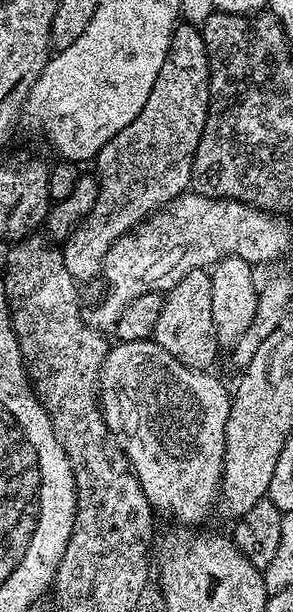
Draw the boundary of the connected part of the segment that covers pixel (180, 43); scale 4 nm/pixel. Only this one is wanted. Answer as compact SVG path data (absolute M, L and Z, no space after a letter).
M180 24L171 37L171 47L161 72L157 72L157 84L145 100L145 108L105 148L101 148L93 166L99 179L97 200L89 216L62 243L65 268L76 280L98 279L105 256L118 238L132 233L140 222L162 210L191 185L193 156L205 128L209 108L209 60L203 43L203 35L194 26Z

